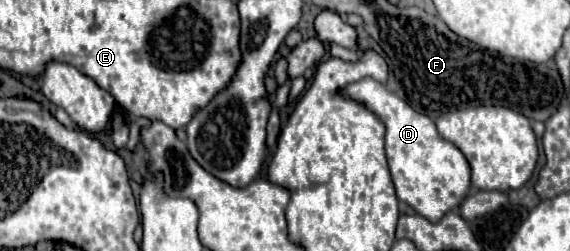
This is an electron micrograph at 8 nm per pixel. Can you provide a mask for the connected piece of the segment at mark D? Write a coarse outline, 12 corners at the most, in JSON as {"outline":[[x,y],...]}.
{"outline":[[373,78],[375,112],[397,198],[439,222],[471,190],[463,152]]}

